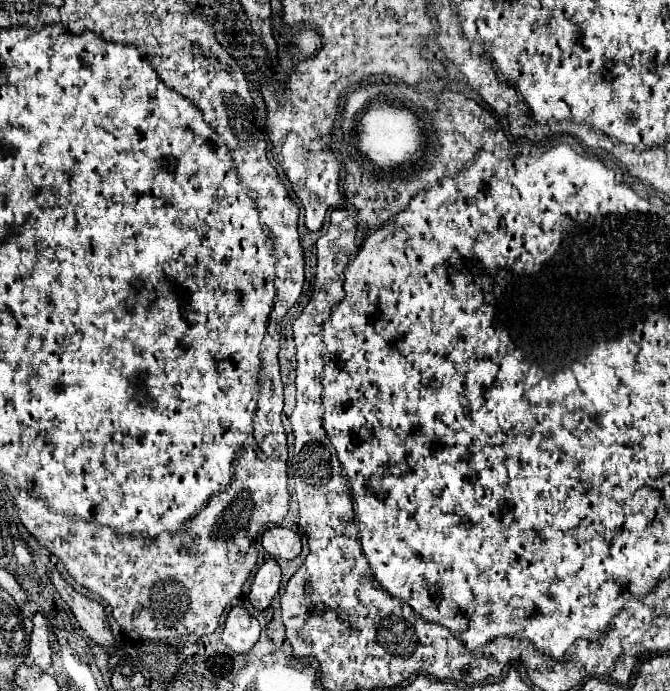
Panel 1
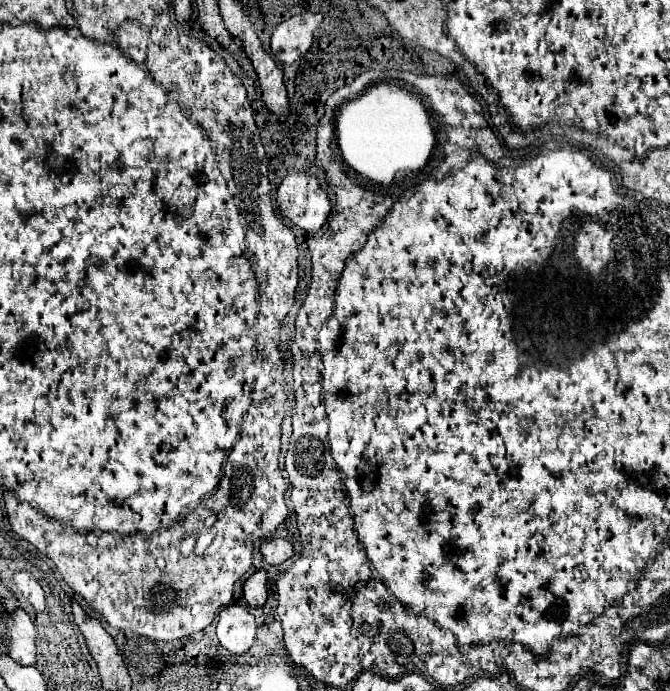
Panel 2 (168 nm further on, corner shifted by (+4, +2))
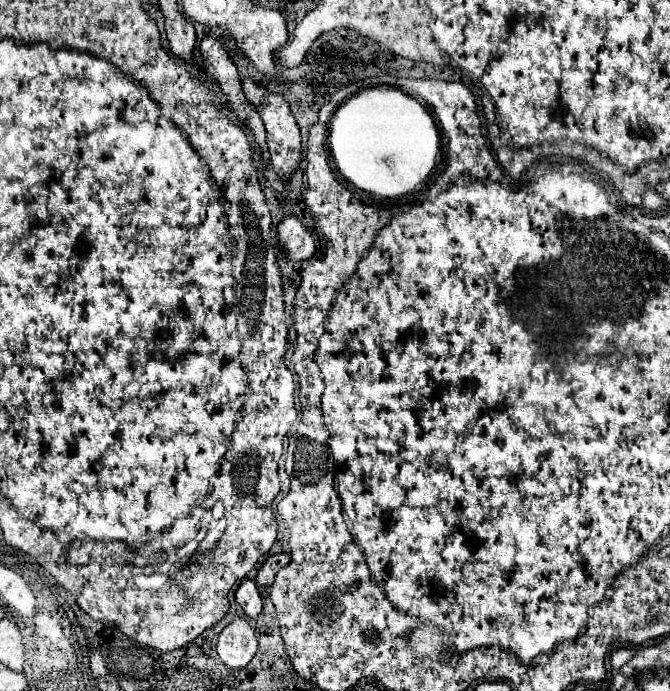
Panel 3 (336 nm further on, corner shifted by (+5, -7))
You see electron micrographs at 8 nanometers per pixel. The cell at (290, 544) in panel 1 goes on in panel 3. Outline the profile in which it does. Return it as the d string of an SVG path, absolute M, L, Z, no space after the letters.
M287 553L269 555L267 561L261 565L255 581L257 581L259 585L263 585L263 587L269 587L269 585L273 583L273 579L275 579L275 573L277 573L281 567L285 567L289 561L291 561L291 557L289 557Z

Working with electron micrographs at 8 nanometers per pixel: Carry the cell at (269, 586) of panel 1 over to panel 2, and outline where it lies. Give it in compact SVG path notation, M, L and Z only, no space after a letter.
M256 570L246 582L244 582L244 598L250 606L262 606L268 598L268 588L266 588L266 582L268 582L268 574L266 570Z

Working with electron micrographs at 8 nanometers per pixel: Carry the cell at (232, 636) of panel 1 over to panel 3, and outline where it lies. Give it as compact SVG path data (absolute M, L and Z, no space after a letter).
M237 617L219 633L217 653L229 669L243 669L257 653L257 637L253 627L245 619Z

